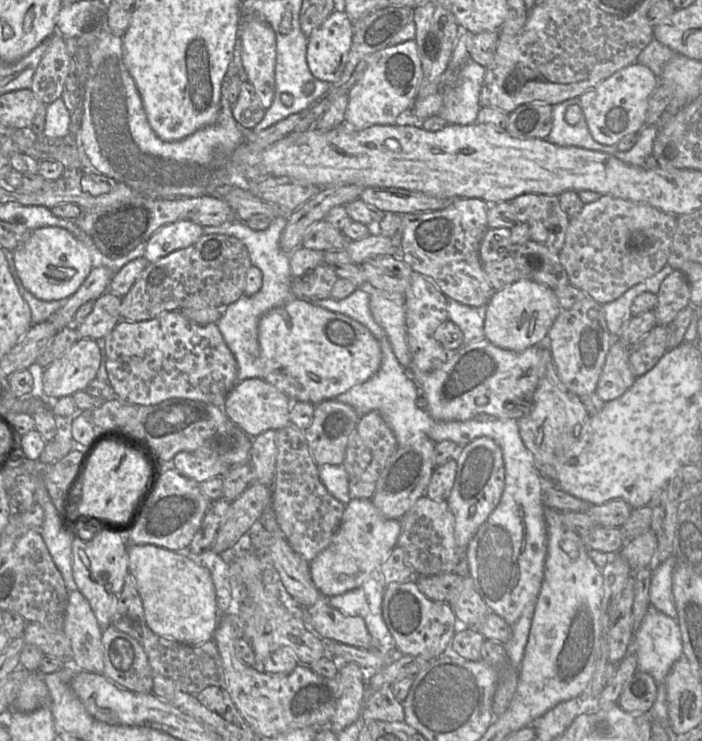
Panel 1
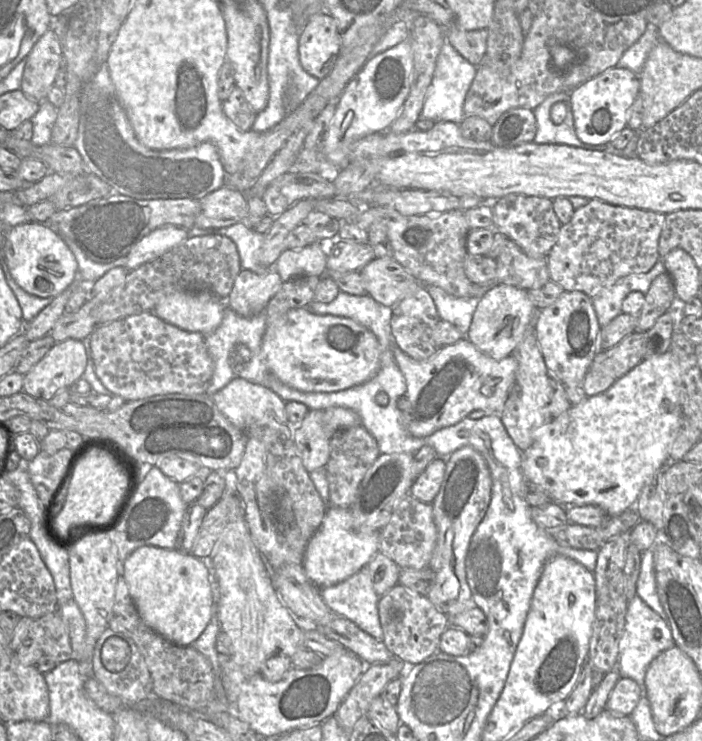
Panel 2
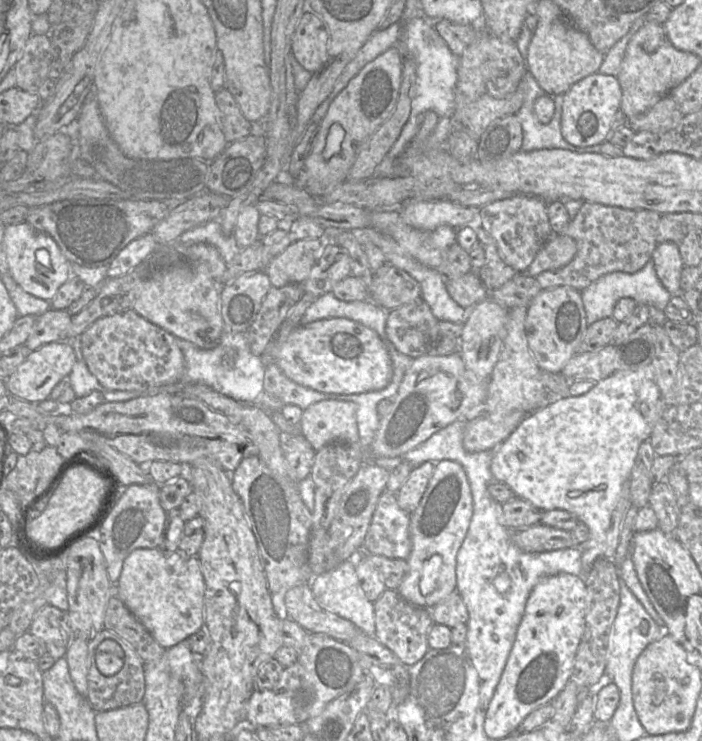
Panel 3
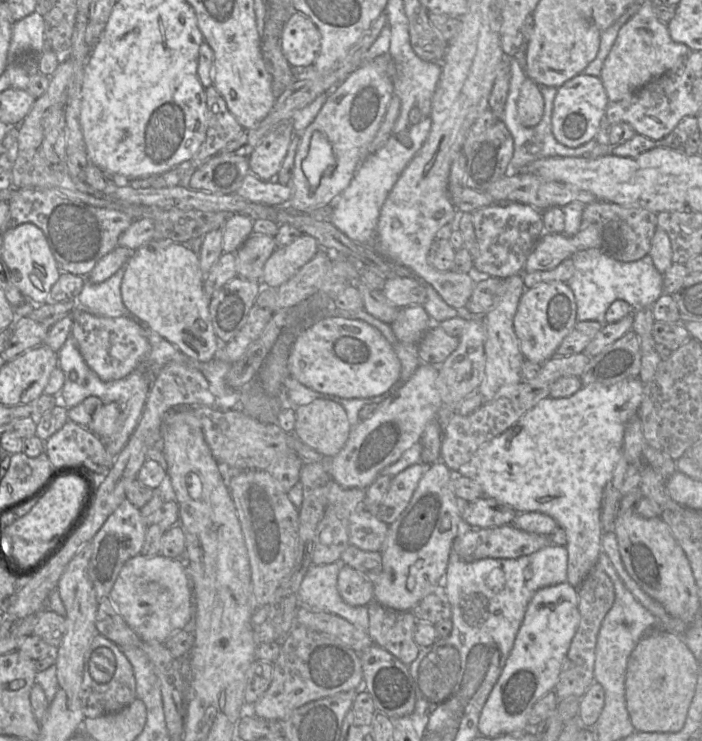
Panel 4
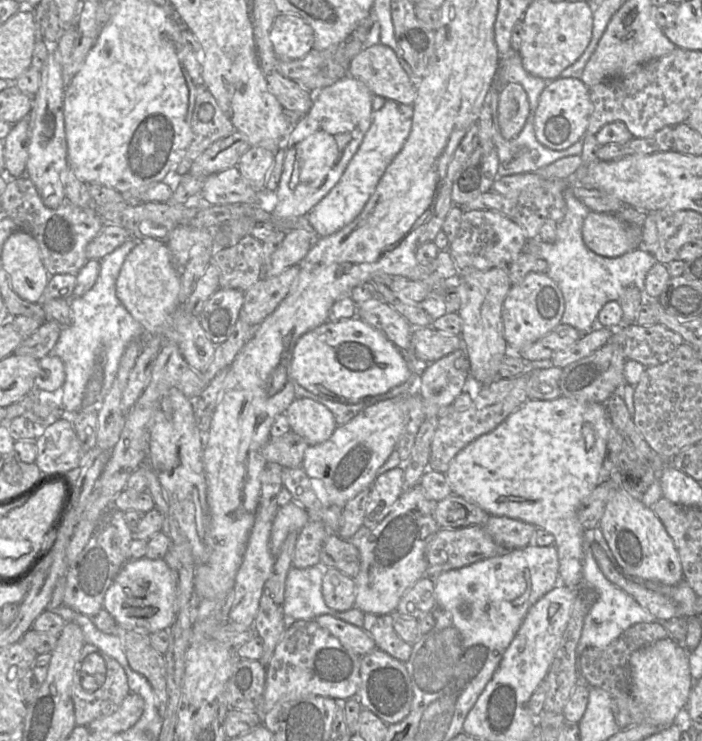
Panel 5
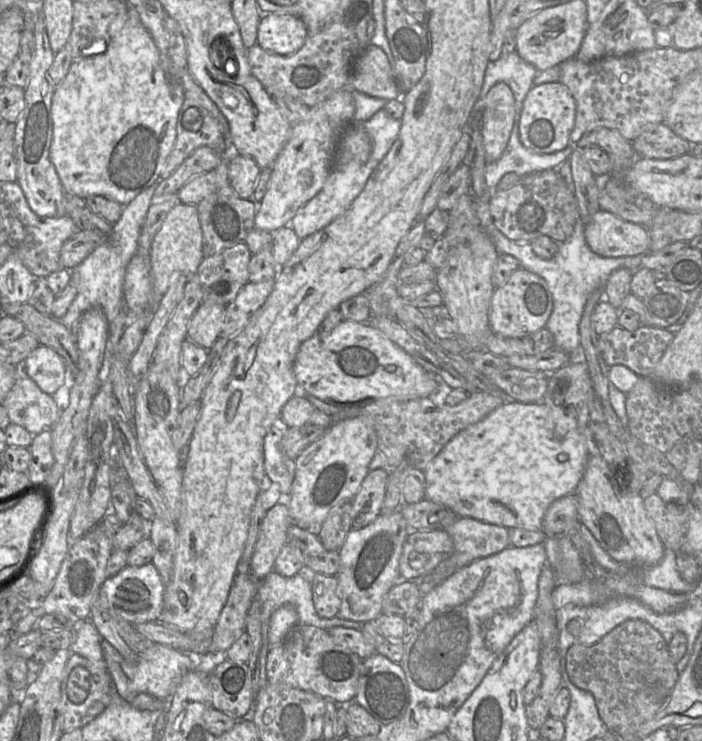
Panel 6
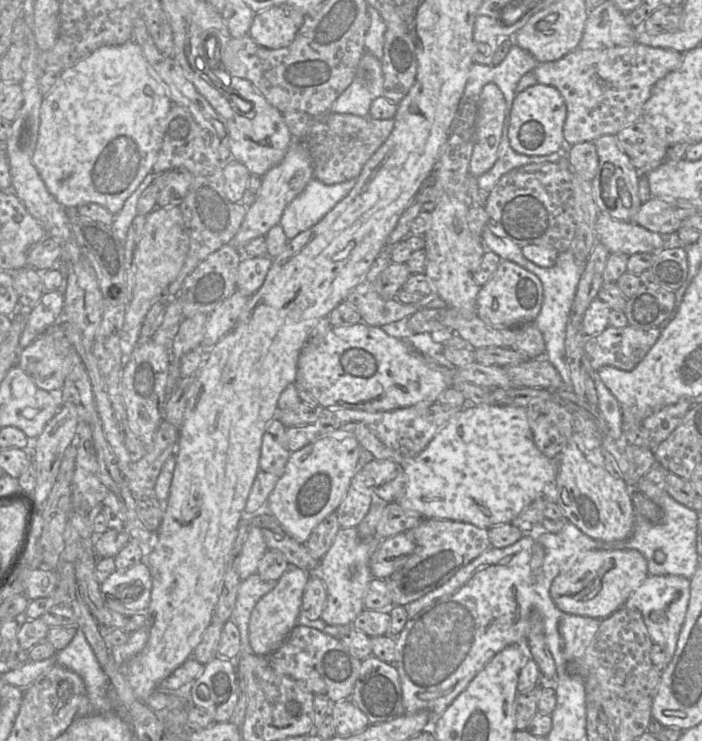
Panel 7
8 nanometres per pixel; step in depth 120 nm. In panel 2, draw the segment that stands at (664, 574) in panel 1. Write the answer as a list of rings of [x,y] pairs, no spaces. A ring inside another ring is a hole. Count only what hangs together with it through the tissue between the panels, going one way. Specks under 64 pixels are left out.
[[[652,550],[640,551],[641,569],[636,583],[636,593],[665,622],[668,617],[660,603],[654,576],[654,560]]]

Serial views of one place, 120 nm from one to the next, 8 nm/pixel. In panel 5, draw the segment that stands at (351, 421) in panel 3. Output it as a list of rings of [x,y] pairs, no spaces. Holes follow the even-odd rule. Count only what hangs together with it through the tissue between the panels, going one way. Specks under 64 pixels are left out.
[[[295,398],[284,413],[290,430],[304,438],[309,446],[328,440],[338,426],[326,406],[309,398]]]

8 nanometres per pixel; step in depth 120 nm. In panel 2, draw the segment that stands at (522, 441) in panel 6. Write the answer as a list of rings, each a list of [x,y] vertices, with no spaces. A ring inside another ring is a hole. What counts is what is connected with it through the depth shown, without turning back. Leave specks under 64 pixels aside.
[[[670,350],[661,355],[651,356],[642,360],[624,376],[616,379],[606,391],[594,396],[589,396],[578,405],[572,405],[551,422],[539,427],[534,432],[532,445],[523,452],[522,470],[528,482],[540,486],[552,501],[563,506],[595,505],[601,507],[609,517],[619,516],[632,508],[642,488],[650,482],[657,471],[662,470],[670,461],[669,449],[680,427],[682,427],[683,419],[682,405],[680,402],[680,374],[679,364]]]

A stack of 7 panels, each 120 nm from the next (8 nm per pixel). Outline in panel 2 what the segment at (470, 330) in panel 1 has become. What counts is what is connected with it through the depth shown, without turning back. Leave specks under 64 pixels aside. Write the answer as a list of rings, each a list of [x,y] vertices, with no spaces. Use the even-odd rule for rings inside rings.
[[[424,285],[433,299],[440,319],[453,324],[465,336],[479,298],[458,298],[434,285]]]

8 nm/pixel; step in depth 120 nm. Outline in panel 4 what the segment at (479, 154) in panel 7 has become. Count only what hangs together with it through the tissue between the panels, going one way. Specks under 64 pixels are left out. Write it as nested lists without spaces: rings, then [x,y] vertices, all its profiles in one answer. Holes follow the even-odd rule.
[[[527,78],[521,86],[517,111],[520,123],[526,127],[535,126],[542,119],[544,99],[539,85],[531,79]]]

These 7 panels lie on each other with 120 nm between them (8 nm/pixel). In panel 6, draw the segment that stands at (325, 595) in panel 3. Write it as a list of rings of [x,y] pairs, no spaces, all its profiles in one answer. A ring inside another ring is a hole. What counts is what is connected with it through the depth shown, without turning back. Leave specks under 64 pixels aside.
[[[304,566],[304,568],[296,575],[290,577],[283,576],[273,569],[263,579],[261,579],[257,589],[257,596],[261,603],[261,623],[268,624],[269,627],[271,614],[280,606],[290,604],[297,612],[298,624],[313,625],[325,630],[329,630],[334,626],[343,626],[361,630],[362,623],[360,622],[339,617],[324,618],[317,614],[313,603],[311,586],[311,576],[314,575],[314,571]]]

